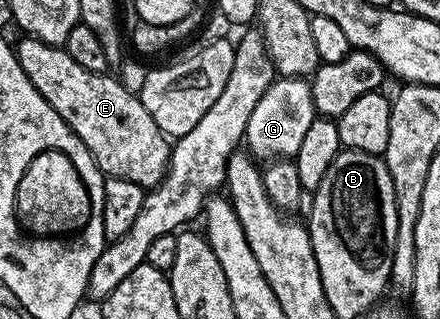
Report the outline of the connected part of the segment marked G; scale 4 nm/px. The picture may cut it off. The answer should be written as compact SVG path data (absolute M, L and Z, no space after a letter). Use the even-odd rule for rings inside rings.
M274 78L267 93L259 97L259 105L251 109L251 121L247 121L244 146L248 154L258 160L272 161L295 157L299 153L299 145L303 142L303 136L307 134L307 129L315 118L318 118L318 113L311 97L309 79Z

